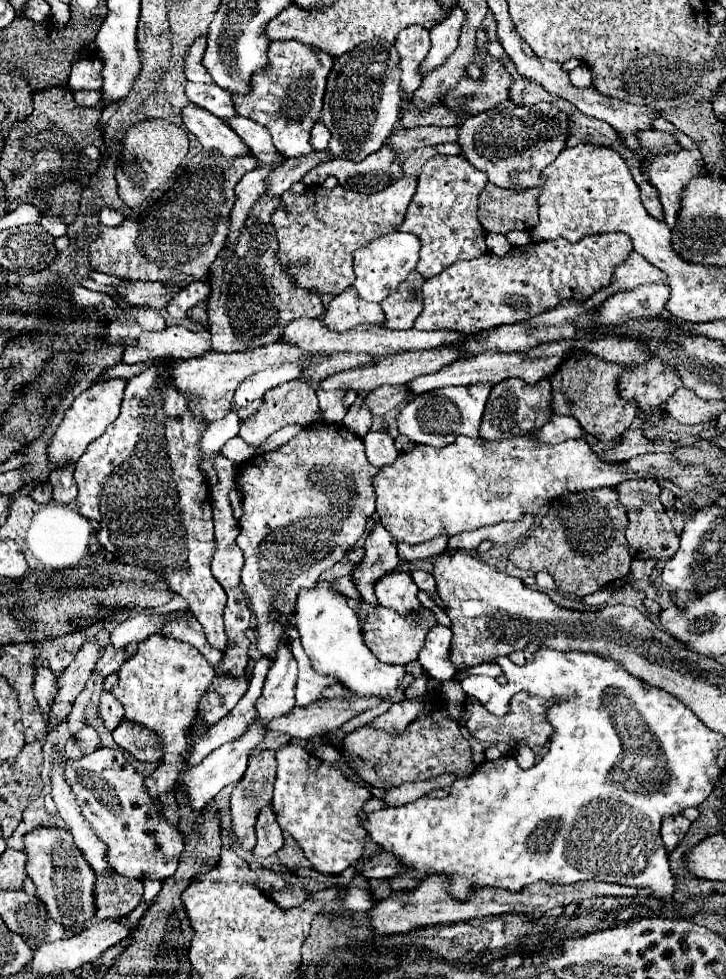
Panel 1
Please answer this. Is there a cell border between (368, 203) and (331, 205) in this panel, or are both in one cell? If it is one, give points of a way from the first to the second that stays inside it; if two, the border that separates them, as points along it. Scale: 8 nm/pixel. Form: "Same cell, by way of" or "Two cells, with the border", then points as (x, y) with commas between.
Same cell, by way of (351, 209)

